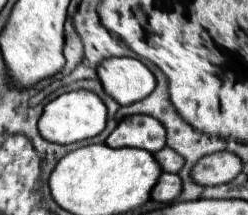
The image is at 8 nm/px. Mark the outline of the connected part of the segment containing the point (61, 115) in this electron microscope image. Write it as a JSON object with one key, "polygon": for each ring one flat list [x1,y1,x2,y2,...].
{"polygon":[[75,90,75,92,61,94,59,98,51,100,45,106,43,116,39,120,41,136,55,144,75,144,75,142,93,138,101,134,105,126,107,126,107,106,91,90]]}

